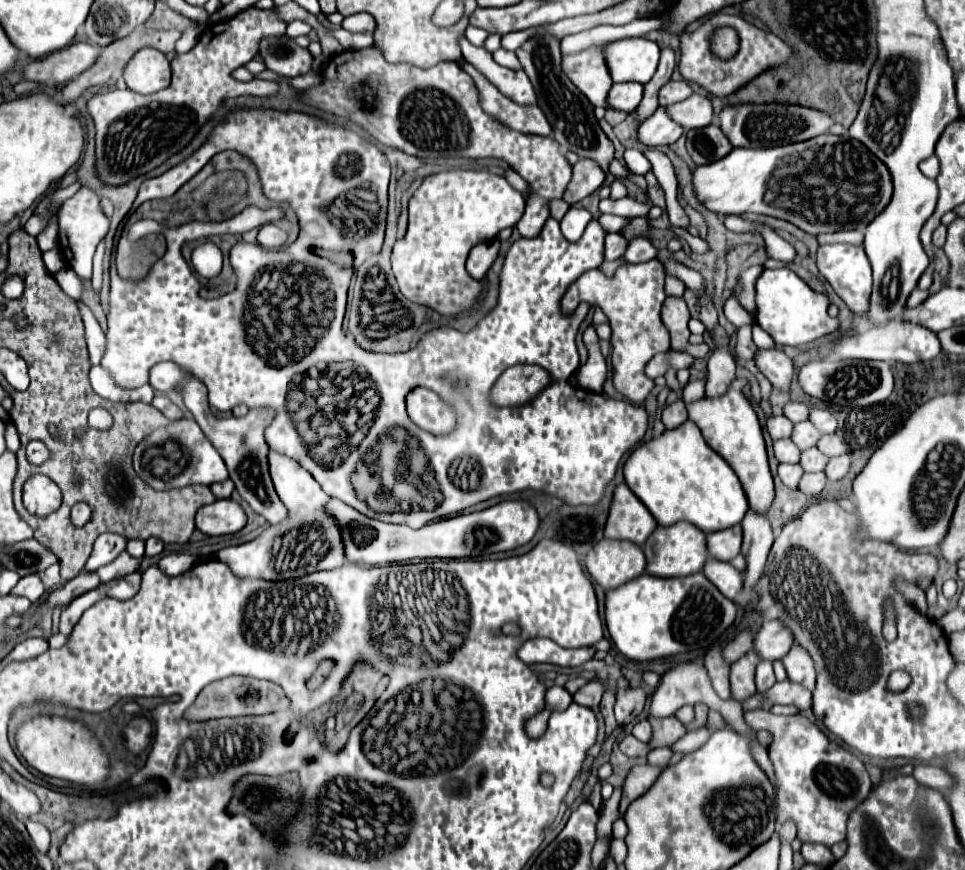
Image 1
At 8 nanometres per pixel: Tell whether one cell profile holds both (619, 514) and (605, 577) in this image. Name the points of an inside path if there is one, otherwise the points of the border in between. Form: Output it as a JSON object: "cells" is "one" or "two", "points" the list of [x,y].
{"cells":"two","points":[[604,537],[608,539],[628,540],[629,542],[633,542],[633,544],[638,544],[641,546]]}

